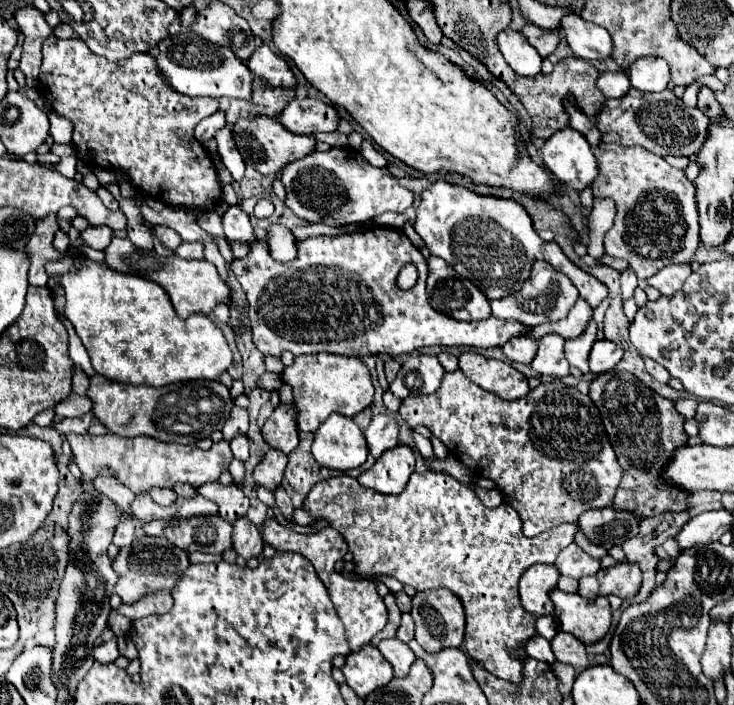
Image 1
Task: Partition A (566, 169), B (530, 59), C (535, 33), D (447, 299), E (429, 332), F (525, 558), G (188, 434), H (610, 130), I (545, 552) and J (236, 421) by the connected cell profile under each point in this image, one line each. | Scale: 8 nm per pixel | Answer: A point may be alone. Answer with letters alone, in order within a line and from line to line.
A
B
C
D
E
F I
G
H
J

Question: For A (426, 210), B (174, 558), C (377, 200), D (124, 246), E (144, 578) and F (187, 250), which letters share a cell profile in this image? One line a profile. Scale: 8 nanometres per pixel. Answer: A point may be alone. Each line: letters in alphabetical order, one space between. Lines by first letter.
A
B E
C
D
F

